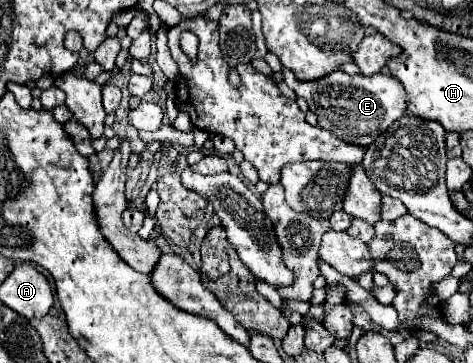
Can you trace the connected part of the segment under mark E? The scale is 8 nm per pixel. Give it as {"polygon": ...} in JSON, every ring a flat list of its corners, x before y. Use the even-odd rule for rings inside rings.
{"polygon":[[283,68,283,80,309,104,309,110,317,114,319,126,333,132,337,138,361,148,369,146,383,130,387,130,397,118,405,114,405,90,393,76,375,74,349,76,345,72,331,72,315,82,299,82,291,70]]}

